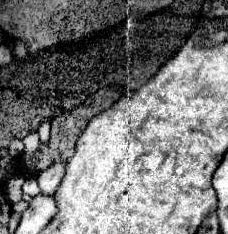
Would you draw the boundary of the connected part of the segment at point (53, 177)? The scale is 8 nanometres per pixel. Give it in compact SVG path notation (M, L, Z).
M55 163L53 167L41 171L37 175L37 183L41 187L41 195L53 195L65 175L65 163Z

